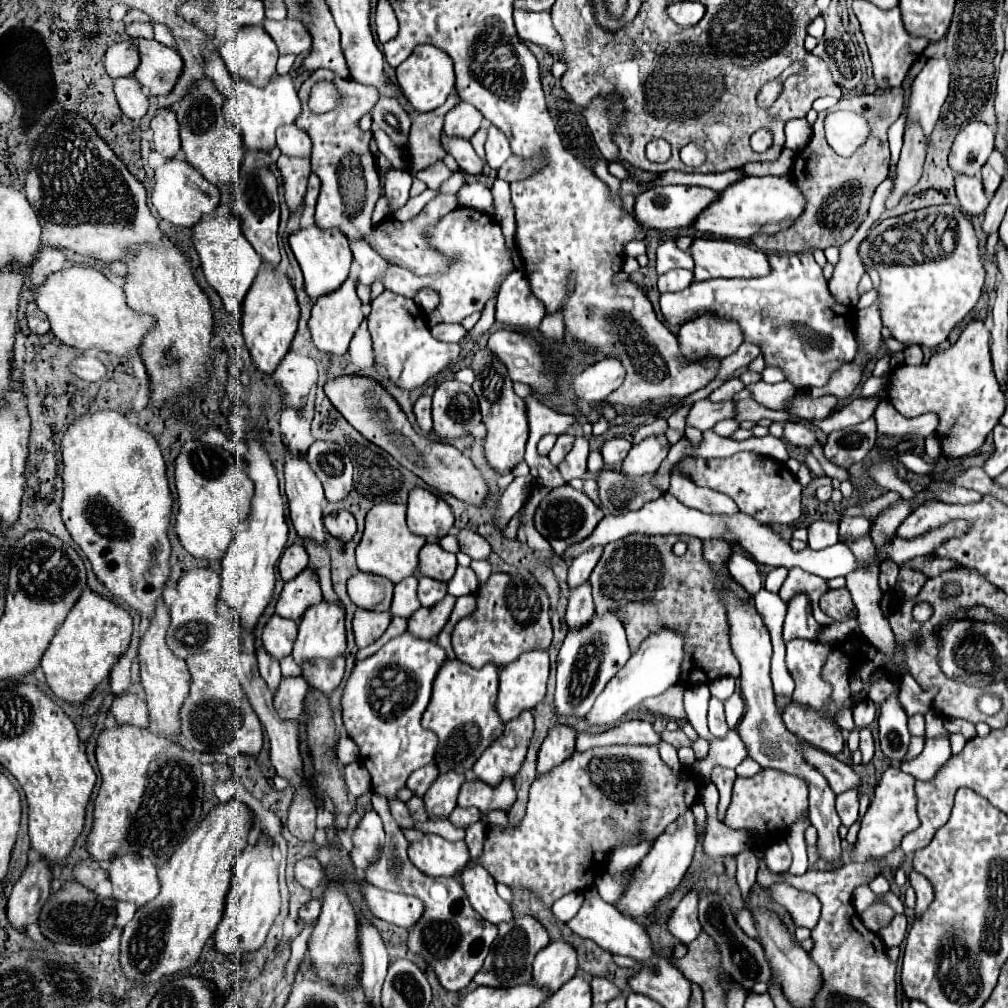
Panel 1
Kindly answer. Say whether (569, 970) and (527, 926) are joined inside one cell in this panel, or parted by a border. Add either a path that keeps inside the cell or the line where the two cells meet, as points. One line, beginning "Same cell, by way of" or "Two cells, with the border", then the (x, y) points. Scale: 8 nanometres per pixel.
Two cells, with the border (531, 982), (532, 965), (535, 956), (537, 955), (537, 952), (541, 950), (541, 948), (545, 948), (545, 946), (549, 944), (550, 939)

